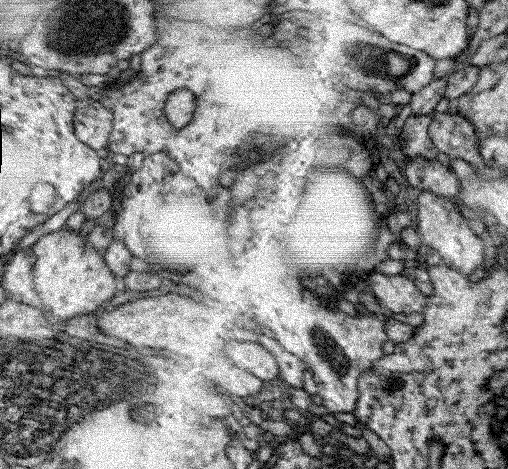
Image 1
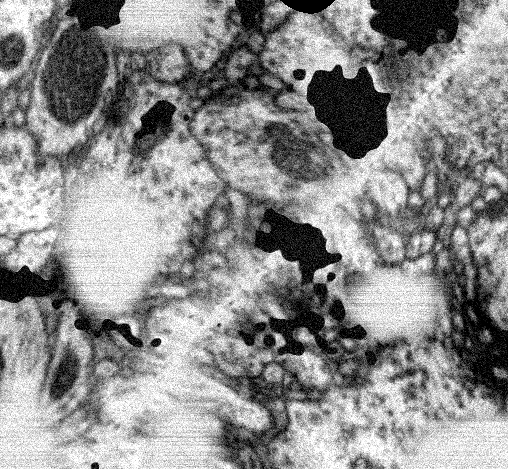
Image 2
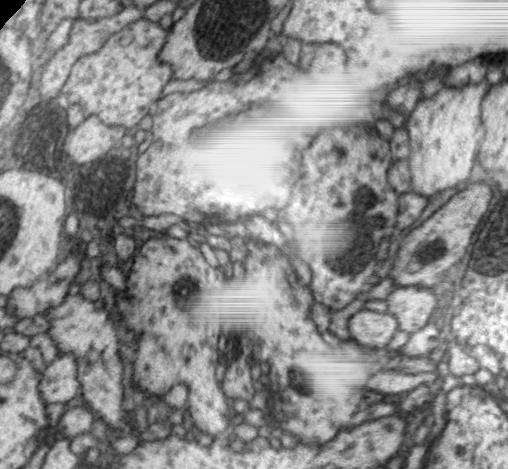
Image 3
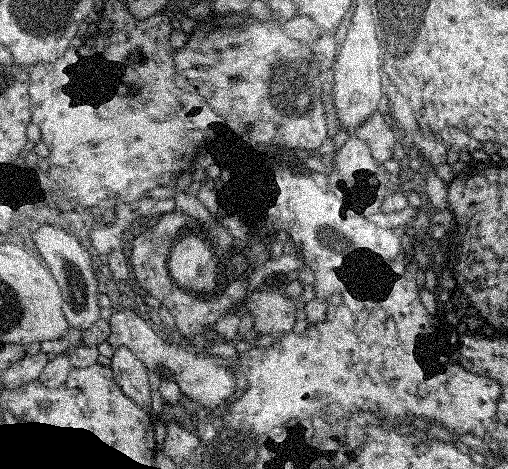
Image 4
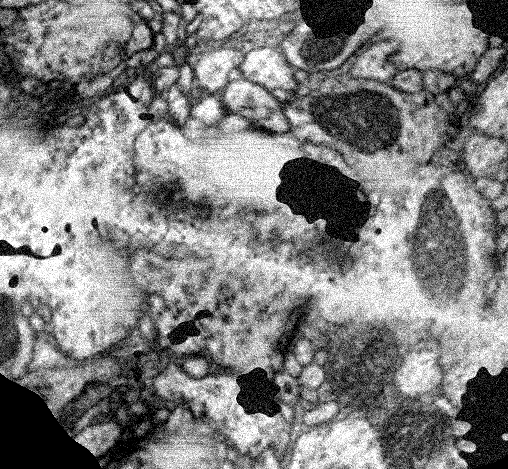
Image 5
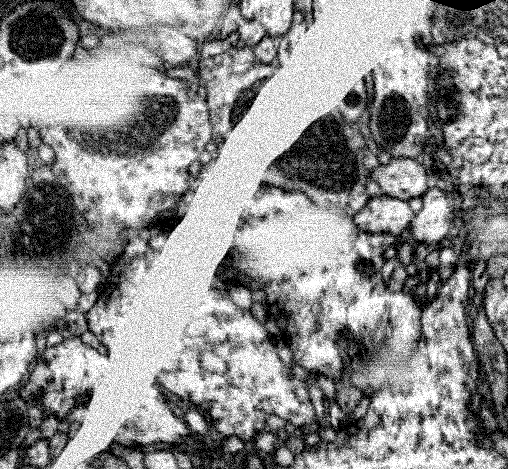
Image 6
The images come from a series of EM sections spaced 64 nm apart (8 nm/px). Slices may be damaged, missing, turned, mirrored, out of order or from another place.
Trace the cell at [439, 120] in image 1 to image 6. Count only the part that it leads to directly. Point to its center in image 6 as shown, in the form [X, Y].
[162, 467]

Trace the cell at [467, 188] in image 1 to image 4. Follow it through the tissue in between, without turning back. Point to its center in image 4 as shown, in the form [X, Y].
[184, 449]

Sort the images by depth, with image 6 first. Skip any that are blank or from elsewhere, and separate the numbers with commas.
6, 5, 3, 2, 4, 1

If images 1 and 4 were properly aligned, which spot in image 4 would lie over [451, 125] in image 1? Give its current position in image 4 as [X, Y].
[121, 362]

